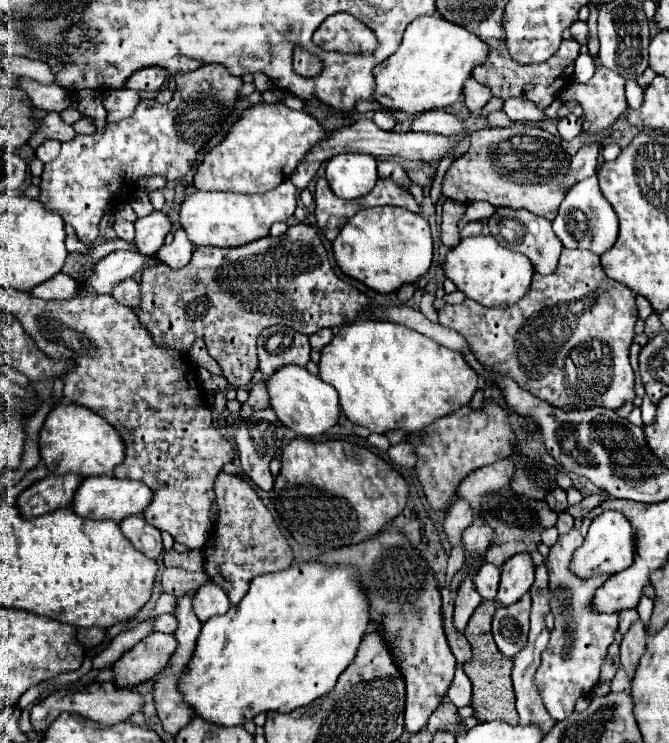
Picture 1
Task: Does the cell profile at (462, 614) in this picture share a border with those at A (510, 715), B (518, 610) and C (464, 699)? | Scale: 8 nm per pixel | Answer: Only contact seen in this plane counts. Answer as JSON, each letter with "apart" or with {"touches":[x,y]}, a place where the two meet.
{"A":{"touches":[471,615]},"B":"apart","C":"apart"}

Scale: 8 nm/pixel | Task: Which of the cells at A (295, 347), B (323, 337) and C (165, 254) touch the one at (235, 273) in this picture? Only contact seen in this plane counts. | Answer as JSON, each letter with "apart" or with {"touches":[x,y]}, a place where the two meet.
{"A":{"touches":[270,326]},"B":{"touches":[319,329]},"C":{"touches":[181,267]}}

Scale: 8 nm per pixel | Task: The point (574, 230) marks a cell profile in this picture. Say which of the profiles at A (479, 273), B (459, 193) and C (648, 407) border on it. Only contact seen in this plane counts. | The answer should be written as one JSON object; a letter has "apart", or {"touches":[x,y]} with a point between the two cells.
{"A":"apart","B":{"touches":[559,205]},"C":"apart"}

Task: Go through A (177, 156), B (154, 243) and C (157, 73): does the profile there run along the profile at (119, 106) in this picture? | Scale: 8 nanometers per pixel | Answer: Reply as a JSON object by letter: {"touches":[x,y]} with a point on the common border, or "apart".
{"A":{"touches":[127,117]},"B":"apart","C":{"touches":[131,89]}}

